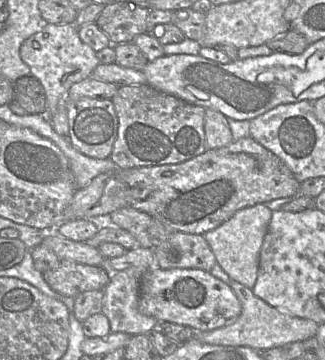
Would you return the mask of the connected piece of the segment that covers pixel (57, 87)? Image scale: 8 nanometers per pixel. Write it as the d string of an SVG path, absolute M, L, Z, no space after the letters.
M73 23L50 24L28 37L20 47L20 57L30 68L31 75L43 86L46 95L46 107L54 114L58 107L68 101L70 87L90 77L100 64L96 52L84 43L78 34L78 27Z

